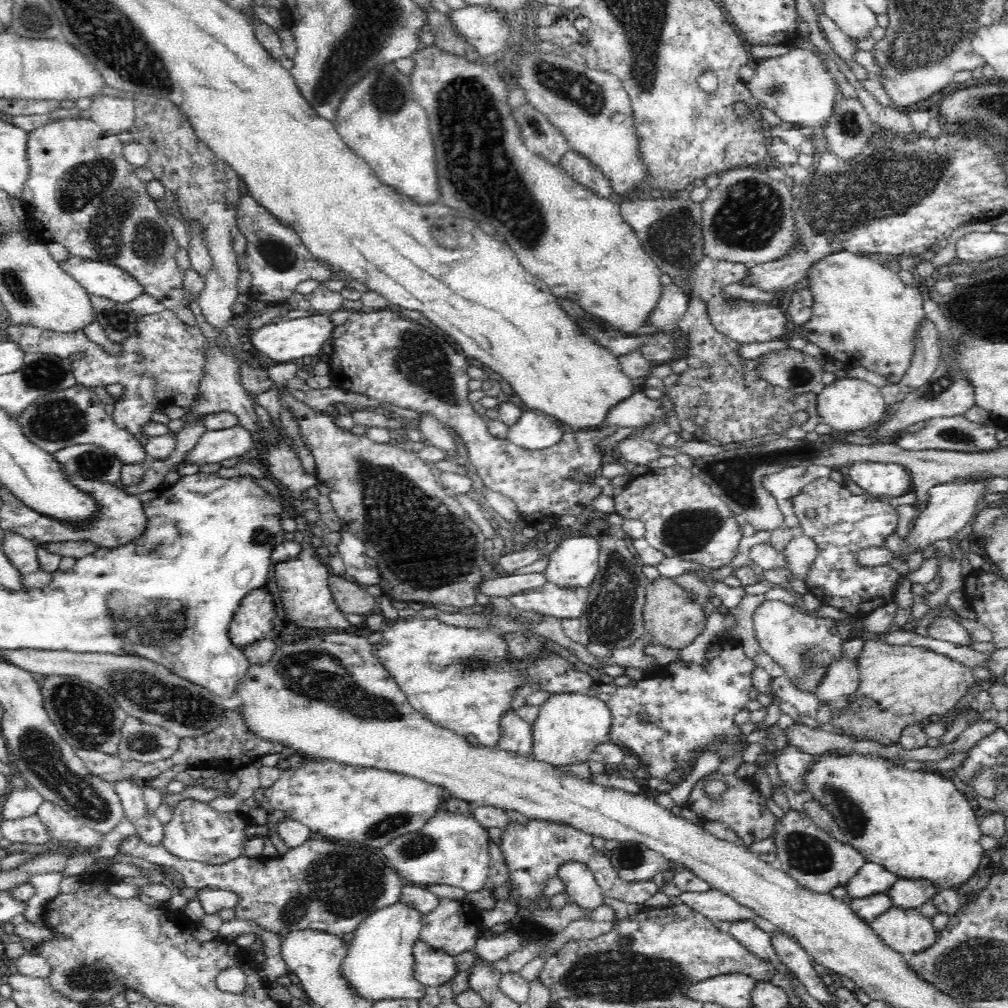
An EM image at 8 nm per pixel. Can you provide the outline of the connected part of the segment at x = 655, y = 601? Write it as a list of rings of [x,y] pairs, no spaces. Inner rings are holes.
[[[670,578],[650,582],[648,596],[642,613],[642,624],[650,642],[662,650],[684,650],[696,636],[702,634],[706,620],[700,605],[685,597],[686,590],[676,585]]]

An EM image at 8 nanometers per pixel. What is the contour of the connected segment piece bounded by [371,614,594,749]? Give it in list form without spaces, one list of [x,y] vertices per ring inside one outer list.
[[[416,614],[406,618],[399,617],[393,621],[392,626],[384,626],[381,631],[383,638],[371,646],[371,653],[407,696],[414,711],[438,728],[451,730],[464,739],[466,736],[474,736],[481,746],[493,749],[501,735],[500,722],[507,716],[512,700],[522,688],[542,690],[551,695],[562,691],[586,693],[594,684],[588,674],[575,670],[558,652],[544,649],[519,657],[512,654],[506,633],[494,625],[460,628],[440,624],[436,619],[425,619]]]

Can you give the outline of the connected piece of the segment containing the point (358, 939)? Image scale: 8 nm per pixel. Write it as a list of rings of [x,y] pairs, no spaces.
[[[396,904],[366,916],[359,923],[348,940],[346,954],[338,968],[339,978],[354,997],[373,1006],[376,1002],[400,998],[419,1000],[426,994],[414,977],[414,946],[419,942],[420,920],[418,912]]]

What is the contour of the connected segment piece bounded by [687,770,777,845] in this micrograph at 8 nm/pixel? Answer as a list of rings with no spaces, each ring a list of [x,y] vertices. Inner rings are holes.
[[[722,770],[710,772],[710,774],[706,774],[706,776],[700,778],[700,780],[694,784],[689,795],[689,800],[687,801],[687,806],[692,810],[692,812],[694,812],[694,814],[697,814],[701,823],[721,822],[728,828],[734,830],[746,845],[764,840],[767,837],[773,836],[775,833],[774,828],[777,818],[770,809],[766,807],[766,801],[760,794],[758,785],[756,785],[756,781],[754,781],[753,777],[738,776],[738,774],[735,774],[734,772],[730,772],[730,774],[722,774]],[[714,779],[728,783],[728,792],[726,792],[724,800],[716,804],[709,802],[701,791],[702,785],[707,780]]]

